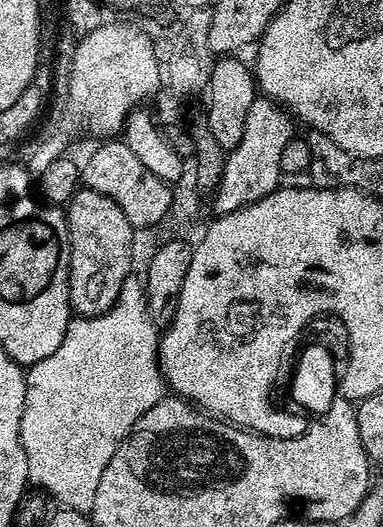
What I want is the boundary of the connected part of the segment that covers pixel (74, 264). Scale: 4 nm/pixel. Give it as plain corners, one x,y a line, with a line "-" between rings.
81,187
65,206
67,230
71,254
69,255
69,299
71,308
80,317
96,317
109,311
121,295
121,287
127,277
132,276
131,260
135,257
135,236
137,230
130,225
125,212
108,195
97,190

